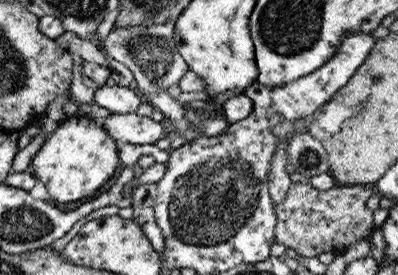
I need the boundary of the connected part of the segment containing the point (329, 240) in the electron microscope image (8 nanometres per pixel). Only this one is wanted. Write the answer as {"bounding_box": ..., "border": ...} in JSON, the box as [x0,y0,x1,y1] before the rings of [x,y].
{"bounding_box":[275,183,375,257],"border":[[[293,183],[284,200],[275,207],[275,243],[295,249],[300,256],[317,257],[328,251],[339,253],[354,243],[370,238],[375,225],[373,211],[366,206],[366,201],[372,193],[374,189],[366,187],[366,184],[334,186],[322,191],[310,183]]]}

